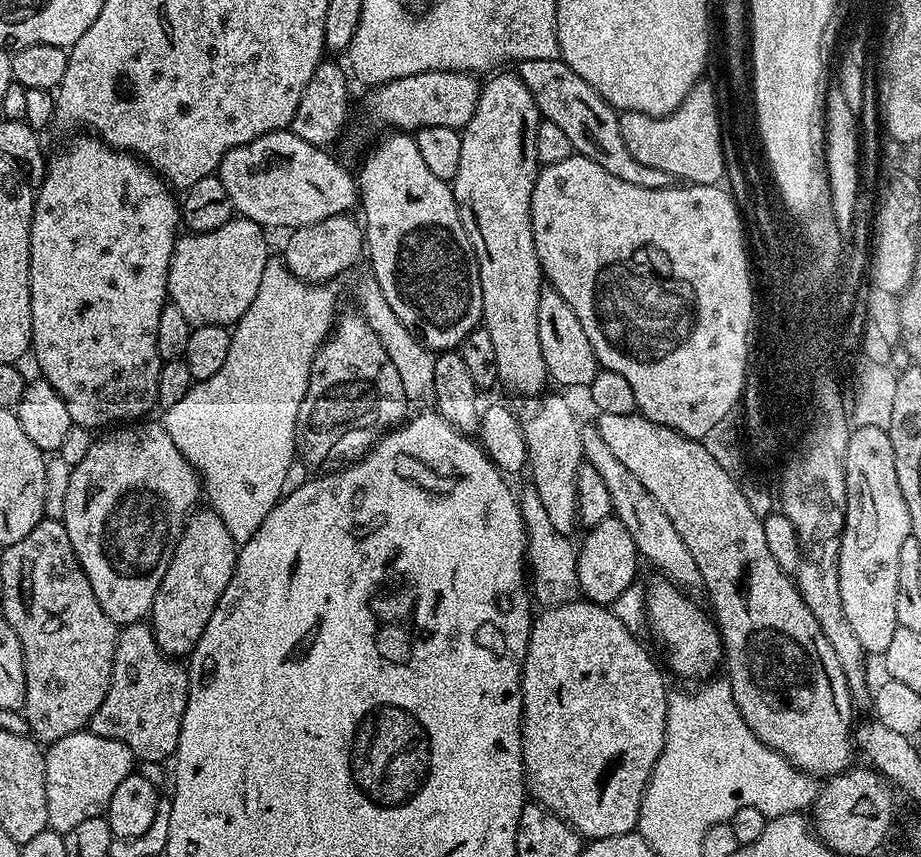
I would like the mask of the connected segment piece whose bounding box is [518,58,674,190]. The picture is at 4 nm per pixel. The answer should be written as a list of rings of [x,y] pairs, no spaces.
[[[521,60],[518,74],[526,84],[526,90],[530,90],[541,117],[554,122],[554,126],[566,133],[575,155],[590,158],[590,162],[598,162],[602,170],[610,170],[614,178],[622,178],[622,182],[630,182],[633,186],[642,186],[646,190],[673,187],[673,176],[662,170],[654,170],[654,166],[642,166],[638,158],[626,150],[618,127],[617,109],[605,102],[598,90],[590,86],[590,82],[578,78],[578,74],[574,74],[574,70],[570,70],[564,60]]]

